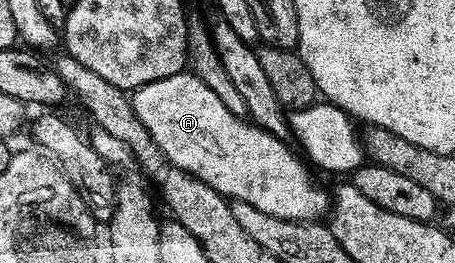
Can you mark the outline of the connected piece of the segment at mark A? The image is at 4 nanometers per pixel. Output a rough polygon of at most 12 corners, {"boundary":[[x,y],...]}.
{"boundary":[[184,71],[137,119],[222,197],[315,223],[332,198],[286,140]]}

